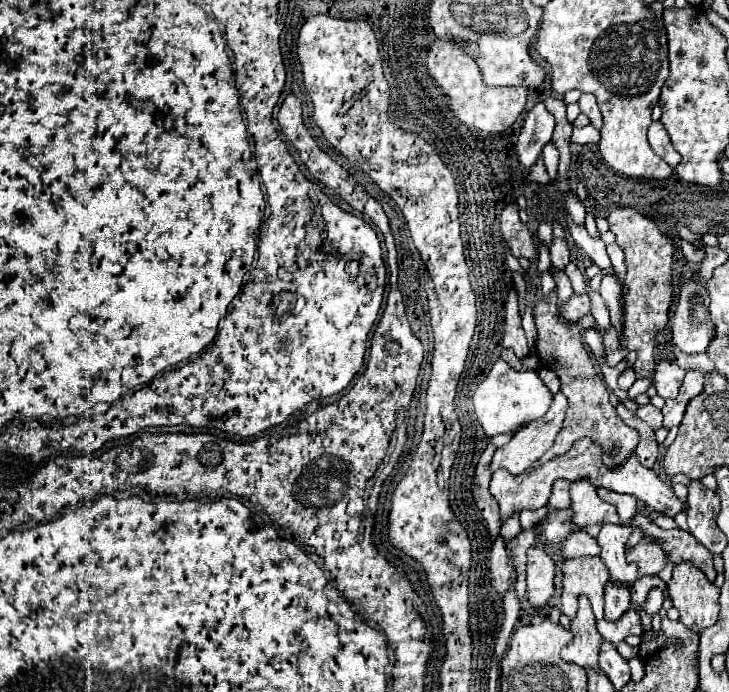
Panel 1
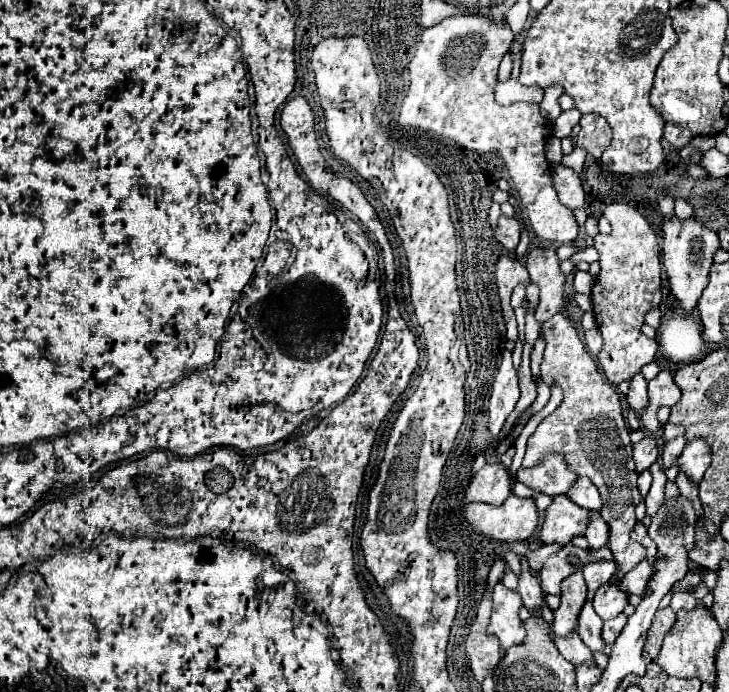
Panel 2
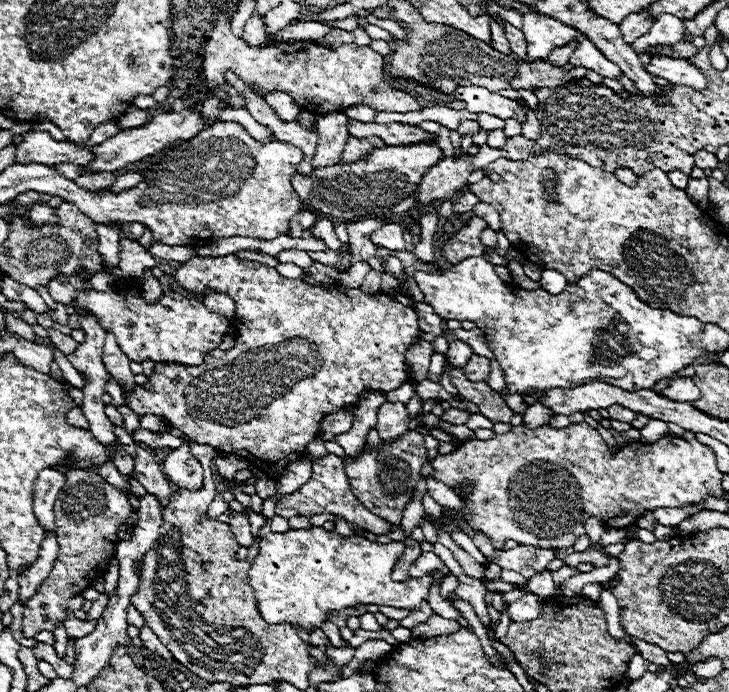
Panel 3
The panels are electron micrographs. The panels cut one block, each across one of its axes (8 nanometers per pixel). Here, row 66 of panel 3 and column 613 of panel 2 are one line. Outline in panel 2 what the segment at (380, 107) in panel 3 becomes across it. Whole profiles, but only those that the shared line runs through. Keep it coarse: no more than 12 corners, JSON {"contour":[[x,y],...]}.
{"contour":[[610,204],[594,236],[598,362],[614,386],[654,360],[640,332],[660,304],[660,246],[644,216]]}

